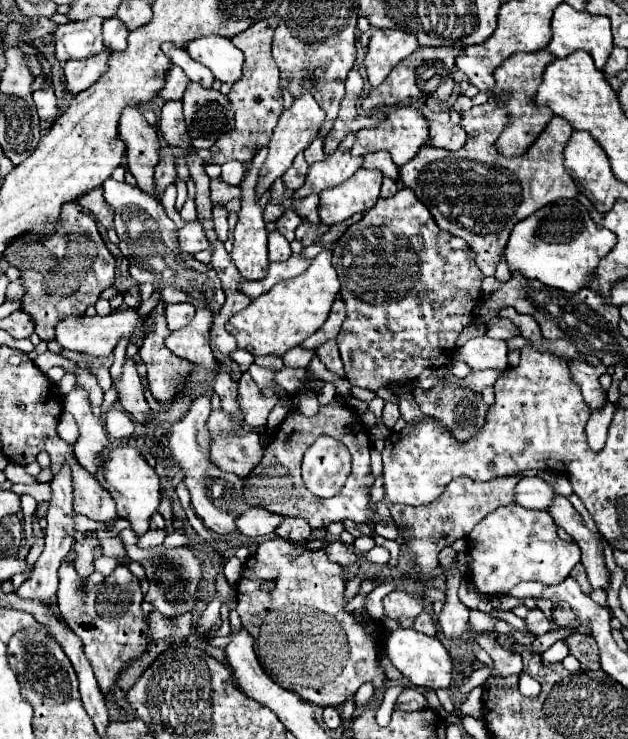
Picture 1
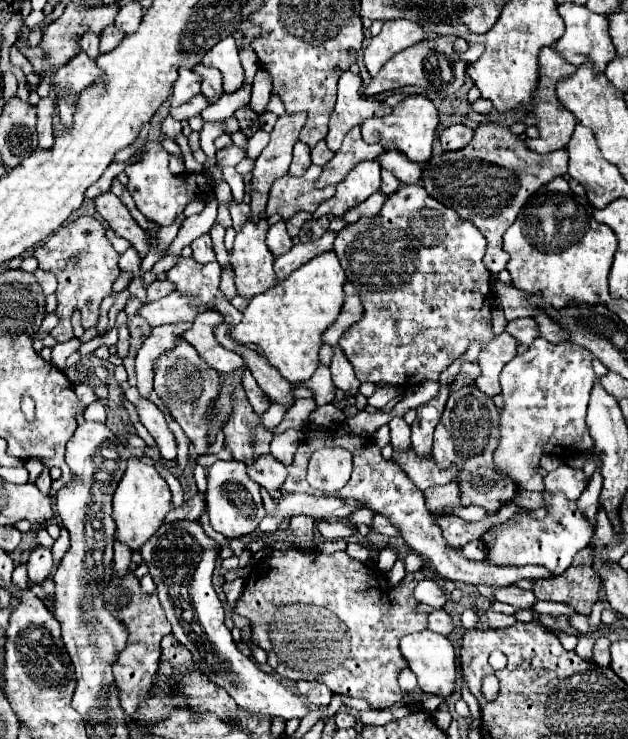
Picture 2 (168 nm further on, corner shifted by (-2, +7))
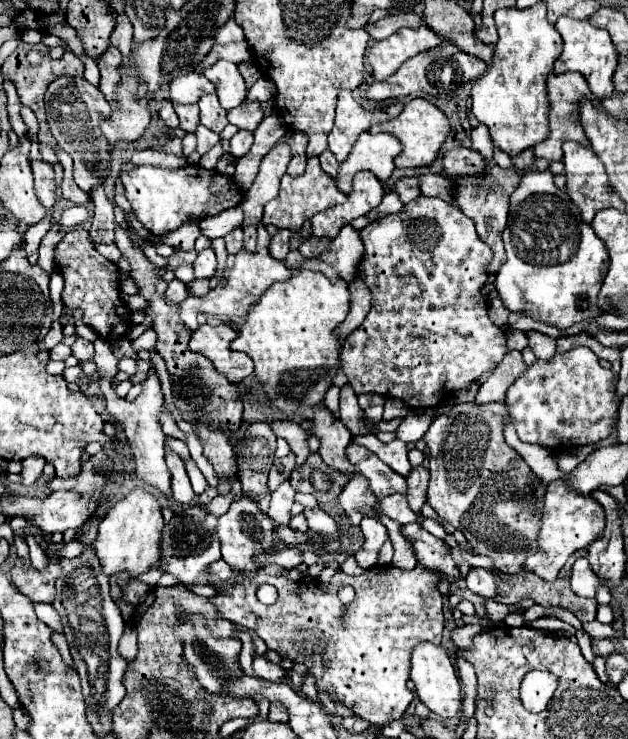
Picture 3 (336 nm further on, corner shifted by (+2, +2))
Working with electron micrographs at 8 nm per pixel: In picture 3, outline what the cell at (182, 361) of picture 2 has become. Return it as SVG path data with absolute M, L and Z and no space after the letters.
M198 423L196 429L198 429L198 435L200 435L202 445L204 445L204 455L214 465L214 469L218 473L218 479L220 479L218 493L228 495L230 493L228 479L238 477L234 449L228 443L226 433L222 433L220 429L210 429L206 423Z

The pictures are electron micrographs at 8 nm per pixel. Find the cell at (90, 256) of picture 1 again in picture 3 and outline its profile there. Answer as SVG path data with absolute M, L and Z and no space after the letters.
M74 229L64 235L64 239L58 243L54 251L56 265L60 273L66 279L62 299L66 303L64 315L72 315L76 307L82 309L84 325L96 331L100 339L106 341L116 341L124 337L132 329L132 319L130 319L130 309L120 297L120 269L118 265L112 265L106 257L102 257L92 243L88 241L88 231L86 229Z

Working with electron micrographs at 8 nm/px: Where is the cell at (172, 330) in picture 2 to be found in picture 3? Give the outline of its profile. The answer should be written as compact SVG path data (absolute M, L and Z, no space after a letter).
M150 369L148 379L142 383L144 391L142 395L134 401L134 403L126 403L122 405L120 399L112 399L112 387L108 385L108 381L100 381L102 393L106 397L106 407L110 413L110 419L114 419L112 423L122 427L122 431L126 433L126 439L130 441L132 453L134 453L134 461L136 461L136 475L156 487L166 499L172 501L172 489L170 489L170 471L164 463L164 433L160 431L160 423L158 423L158 413L162 409L162 389L160 389L160 381L154 369Z

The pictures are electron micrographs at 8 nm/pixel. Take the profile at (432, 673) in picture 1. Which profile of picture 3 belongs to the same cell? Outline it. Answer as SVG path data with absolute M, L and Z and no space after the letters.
M422 643L414 649L412 653L412 673L410 679L416 683L416 693L420 697L420 701L438 717L448 719L448 717L458 717L464 719L464 711L462 711L462 691L460 691L460 683L454 671L454 665L448 657L448 653L442 647L430 645L430 643Z

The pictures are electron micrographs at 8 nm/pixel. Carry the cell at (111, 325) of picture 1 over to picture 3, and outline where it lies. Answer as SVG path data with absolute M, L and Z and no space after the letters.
M264 225L258 227L258 251L256 253L248 253L248 251L240 251L236 255L236 265L230 273L228 279L222 279L216 289L212 289L206 297L188 297L184 303L180 303L180 317L182 321L194 331L196 329L196 315L198 313L208 313L208 315L218 315L218 317L226 317L226 319L244 319L250 311L250 307L254 305L254 301L260 299L260 295L274 285L276 281L286 281L292 277L292 271L286 269L284 261L278 261L270 255L268 245L270 245L270 235L266 231Z

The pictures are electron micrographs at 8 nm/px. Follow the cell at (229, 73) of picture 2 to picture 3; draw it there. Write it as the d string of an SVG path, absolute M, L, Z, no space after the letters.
M218 61L210 69L204 71L204 77L208 77L216 85L216 95L220 99L220 105L224 111L230 111L244 103L246 99L246 81L238 73L236 63L230 61Z

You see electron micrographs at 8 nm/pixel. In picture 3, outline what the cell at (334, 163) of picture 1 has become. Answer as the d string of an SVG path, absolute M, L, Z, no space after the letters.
M362 133L358 137L348 161L342 163L340 173L338 173L338 189L342 193L352 191L352 181L358 171L372 171L382 183L386 183L392 177L394 171L394 159L402 153L402 143L390 133Z

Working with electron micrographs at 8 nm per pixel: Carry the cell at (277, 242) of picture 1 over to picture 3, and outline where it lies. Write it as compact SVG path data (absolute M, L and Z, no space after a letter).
M280 229L276 237L272 237L272 243L270 243L270 253L274 259L278 261L284 261L288 251L290 251L290 237L292 237L292 231L286 231L286 229Z

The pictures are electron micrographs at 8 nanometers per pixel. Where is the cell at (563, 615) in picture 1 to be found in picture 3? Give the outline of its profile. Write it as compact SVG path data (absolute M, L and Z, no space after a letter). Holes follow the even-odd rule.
M458 403L446 415L436 417L424 437L432 457L428 503L440 519L464 533L474 555L492 557L492 573L498 579L496 587L502 597L494 601L512 605L530 597L536 605L572 611L582 623L594 621L598 605L596 599L584 599L572 593L570 579L566 575L558 577L556 583L548 583L524 567L526 557L534 551L534 541L542 527L544 493L548 485L542 483L526 461L506 443L506 421L508 409L504 403ZM500 573L506 573L510 581L502 581L498 577Z

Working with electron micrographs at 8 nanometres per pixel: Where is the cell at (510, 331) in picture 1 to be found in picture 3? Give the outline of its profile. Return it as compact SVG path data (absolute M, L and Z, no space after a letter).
M530 331L528 333L528 341L530 341L530 349L534 351L534 355L542 361L550 361L556 355L556 339Z

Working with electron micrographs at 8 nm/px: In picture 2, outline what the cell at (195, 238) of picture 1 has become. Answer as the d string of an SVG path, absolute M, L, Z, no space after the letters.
M202 234L200 238L196 238L196 240L190 244L190 248L194 250L192 258L194 258L196 262L206 264L206 262L212 262L212 260L214 260L214 250L212 250L212 242L210 242L210 234Z

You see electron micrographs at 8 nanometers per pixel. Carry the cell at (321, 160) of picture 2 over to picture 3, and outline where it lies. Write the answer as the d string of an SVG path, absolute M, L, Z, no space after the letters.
M324 151L324 153L320 155L320 165L322 165L324 173L328 173L332 179L336 179L338 169L340 169L340 163L336 161L336 157L334 157L330 151Z

